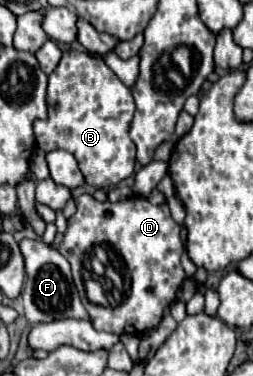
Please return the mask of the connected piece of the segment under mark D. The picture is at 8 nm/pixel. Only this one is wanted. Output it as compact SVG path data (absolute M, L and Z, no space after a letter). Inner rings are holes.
M81 195L75 199L77 211L67 221L67 233L59 245L59 253L71 263L73 279L79 289L80 297L85 309L91 315L91 323L97 331L111 331L111 333L143 333L149 327L155 327L155 323L161 321L163 311L175 300L177 291L183 283L183 267L181 267L181 255L183 255L183 241L179 237L181 225L173 221L169 207L163 205L151 205L143 197L129 197L119 203L109 201L95 201L91 195ZM99 243L109 243L119 251L119 257L123 259L127 273L131 275L129 283L129 295L123 297L123 301L116 307L95 307L86 298L83 287L83 257L85 253Z

